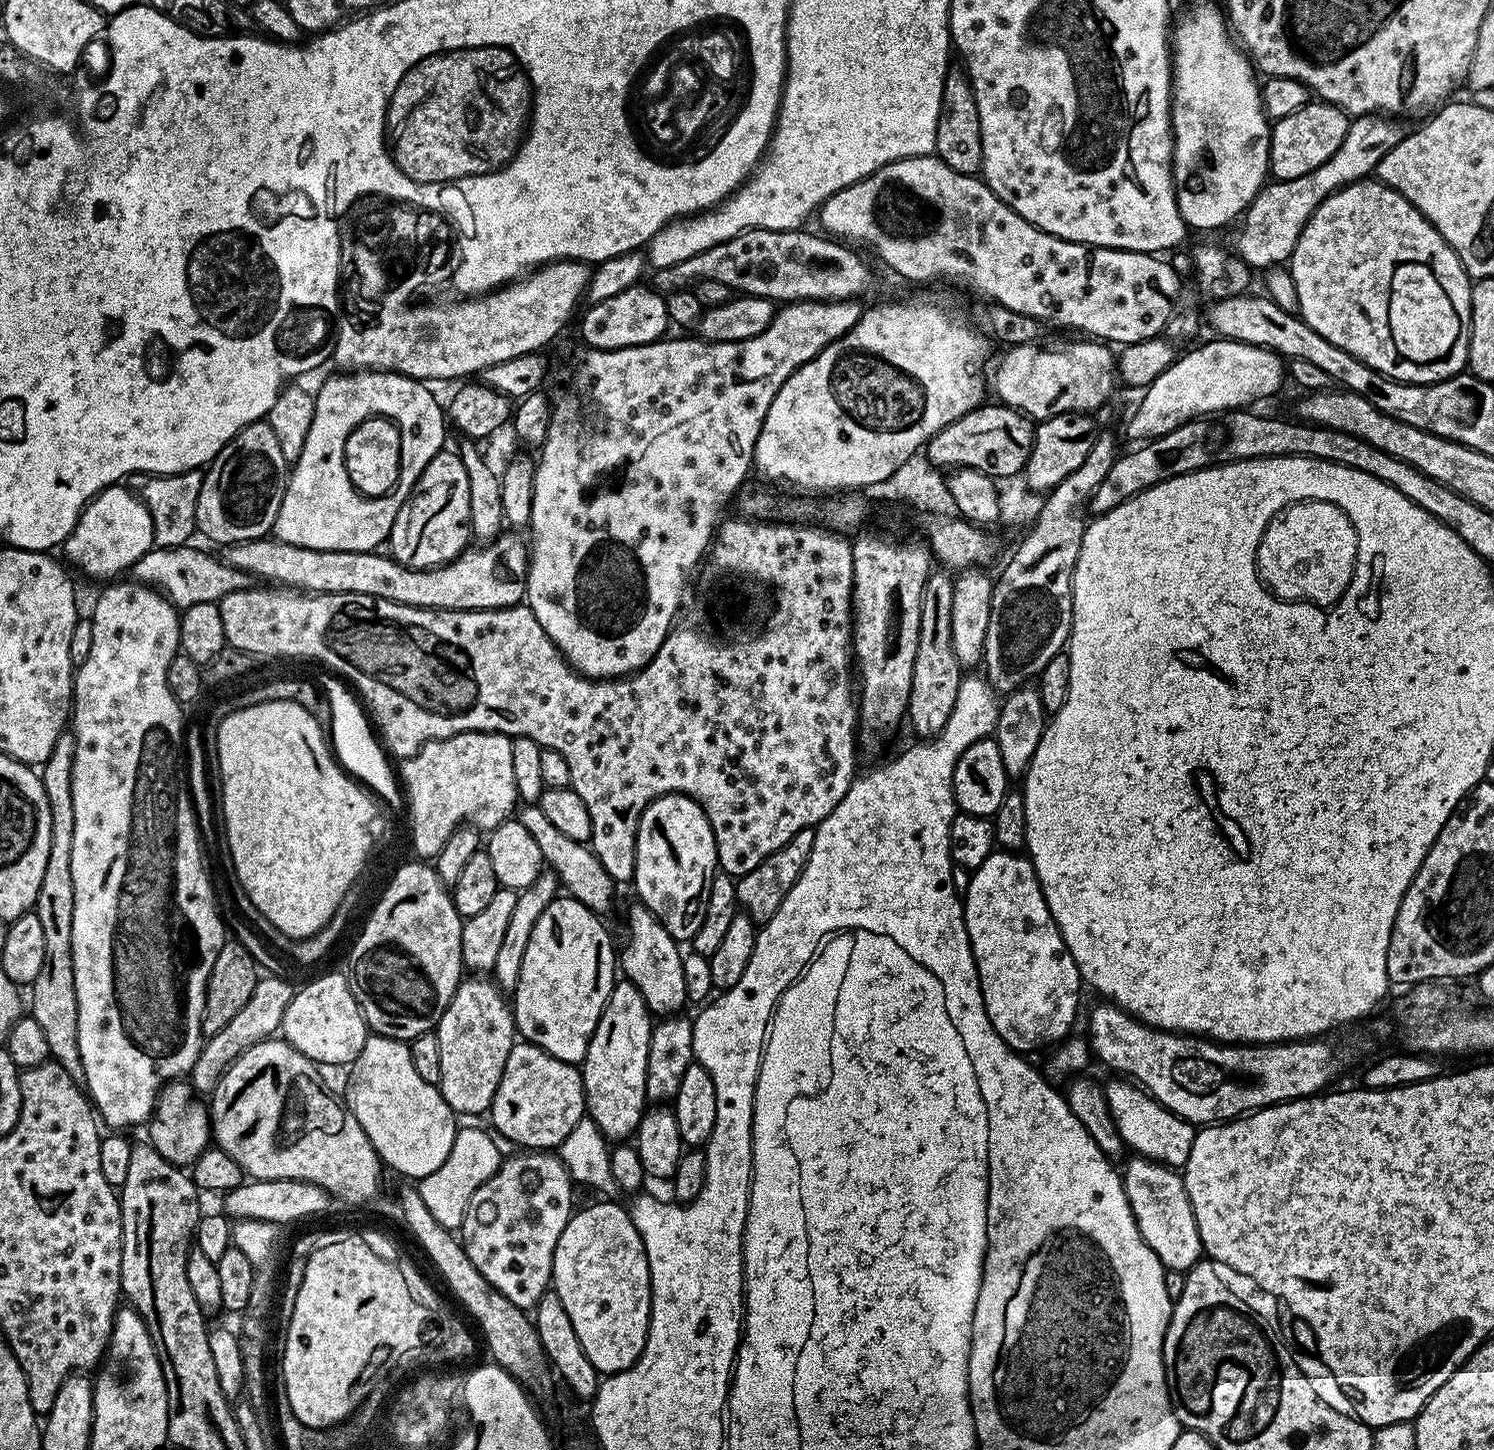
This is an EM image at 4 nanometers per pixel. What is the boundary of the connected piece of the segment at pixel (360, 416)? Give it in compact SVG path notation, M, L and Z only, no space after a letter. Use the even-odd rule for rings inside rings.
M344 372L332 376L320 389L315 389L316 405L314 406L314 422L310 422L310 434L306 434L306 442L302 446L302 454L291 465L288 485L282 498L282 506L278 510L278 518L274 529L275 539L286 542L290 546L302 546L310 550L346 550L347 552L370 552L379 549L392 533L394 518L401 506L408 501L408 495L418 482L422 470L445 447L444 424L446 428L446 412L436 401L427 383L403 376L397 372ZM372 416L388 417L400 428L401 458L400 473L392 490L380 497L363 496L357 492L347 476L344 465L344 451L347 438L362 422Z

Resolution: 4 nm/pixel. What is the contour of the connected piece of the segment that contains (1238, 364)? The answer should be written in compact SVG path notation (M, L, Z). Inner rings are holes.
M1223 338L1199 344L1192 346L1197 348L1190 349L1185 356L1184 353L1177 355L1172 365L1139 393L1140 401L1124 424L1125 434L1136 440L1132 442L1157 440L1162 434L1170 434L1170 430L1178 430L1178 426L1200 416L1247 409L1255 405L1252 404L1255 400L1274 395L1284 376L1286 380L1286 364L1279 352Z

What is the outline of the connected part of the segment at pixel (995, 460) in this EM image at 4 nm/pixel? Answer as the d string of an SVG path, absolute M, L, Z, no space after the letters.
M985 402L980 407L962 414L962 418L958 418L958 422L950 422L950 426L946 426L938 434L934 434L934 438L926 445L926 453L929 462L941 470L977 468L978 471L993 478L1000 478L1000 476L1019 477L1030 458L1035 433L1033 421L1029 420L1024 413L1016 411L1015 408L1008 408L999 402Z

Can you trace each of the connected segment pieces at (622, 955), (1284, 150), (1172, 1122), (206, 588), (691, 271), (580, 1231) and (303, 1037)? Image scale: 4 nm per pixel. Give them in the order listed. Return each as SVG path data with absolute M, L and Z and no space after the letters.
M633 903L628 912L628 937L624 940L624 949L618 952L618 968L623 979L628 980L646 1002L653 1017L675 1016L685 1011L684 1004L689 1003L686 994L686 982L682 975L682 962L685 953L680 952L681 945L664 929L662 922L645 904Z
M1309 102L1298 110L1298 114L1290 114L1290 118L1282 118L1271 125L1272 153L1270 154L1270 172L1276 180L1302 178L1302 174L1310 174L1310 170L1318 170L1322 162L1326 162L1342 146L1342 138L1346 138L1346 130L1350 123L1347 112L1337 108L1335 104Z
M1112 1078L1103 1085L1106 1102L1113 1116L1116 1133L1123 1140L1123 1147L1133 1148L1137 1157L1155 1160L1177 1170L1183 1169L1186 1158L1190 1158L1190 1146L1194 1146L1197 1129L1189 1120L1183 1120L1166 1106L1162 1106L1145 1092L1139 1084L1127 1078Z
M153 547L152 551L147 552L137 564L132 565L131 579L163 592L180 610L198 606L198 602L214 604L226 598L226 594L234 594L236 590L246 590L250 587L250 577L247 572L230 566L219 555L211 556L200 548L192 547Z
M755 228L738 234L678 266L657 268L651 274L651 287L661 294L679 292L701 280L722 282L733 293L761 296L773 302L794 300L854 300L872 284L872 272L864 265L855 247L827 235L815 236L805 230L775 232Z
M623 1203L621 1205L592 1204L589 1208L582 1209L581 1212L580 1209L573 1211L554 1246L551 1287L558 1294L558 1298L562 1298L562 1306L566 1309L566 1315L574 1326L574 1334L578 1334L578 1342L582 1342L582 1350L586 1350L586 1358L590 1358L590 1362L596 1367L597 1373L611 1374L634 1366L634 1362L640 1357L646 1346L646 1338L648 1337L648 1323L652 1313L652 1279L650 1278L650 1266L644 1249L644 1240L638 1234L636 1223L628 1217L628 1209Z
M343 971L328 972L325 976L310 981L305 988L297 987L293 991L290 1006L286 1006L280 1032L283 1039L287 1040L290 1046L294 1046L294 1050L310 1058L317 1066L353 1065L370 1035L364 1013L361 1012Z

